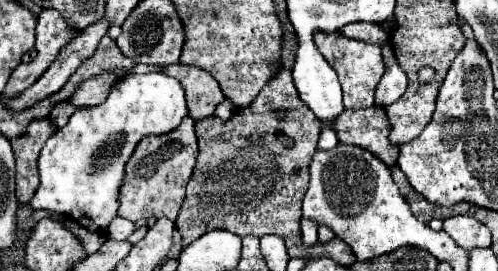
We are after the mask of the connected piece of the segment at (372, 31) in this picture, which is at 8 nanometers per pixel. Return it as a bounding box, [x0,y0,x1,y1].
[339,22,389,44]

